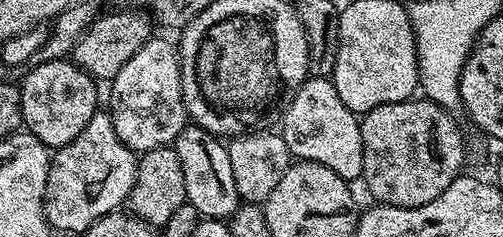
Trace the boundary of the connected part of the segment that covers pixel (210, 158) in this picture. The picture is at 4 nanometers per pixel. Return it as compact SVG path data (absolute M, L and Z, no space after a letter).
M184 125L174 139L177 159L181 159L181 175L185 175L186 204L197 207L200 218L229 219L239 209L241 198L237 183L233 183L233 166L229 163L226 144L215 134L199 125Z

